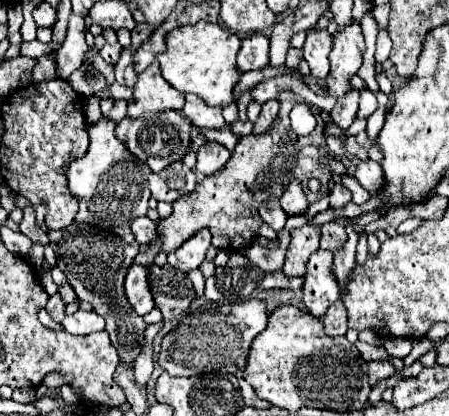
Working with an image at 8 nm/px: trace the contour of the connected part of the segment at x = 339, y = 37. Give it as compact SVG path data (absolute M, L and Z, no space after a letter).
M353 22L349 26L339 26L333 34L332 50L329 54L331 68L329 76L321 80L321 84L309 84L315 94L329 94L329 96L343 96L351 90L351 76L363 64L363 34L361 24Z

